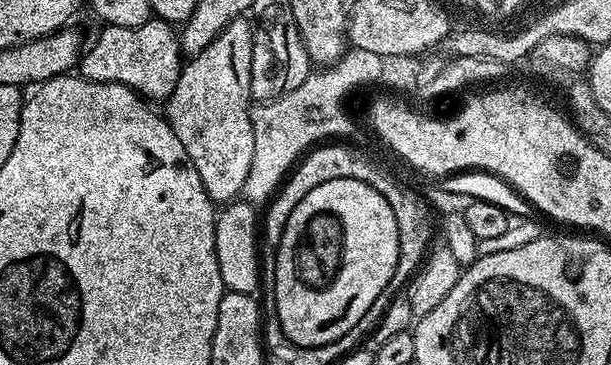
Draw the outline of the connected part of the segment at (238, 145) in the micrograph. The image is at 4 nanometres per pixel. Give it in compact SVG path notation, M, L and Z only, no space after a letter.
M251 19L230 22L206 50L181 67L178 86L174 86L166 101L168 124L178 134L178 142L182 142L194 170L198 170L206 194L220 206L241 195L254 157L254 126L251 125L254 104L250 90L253 35Z

